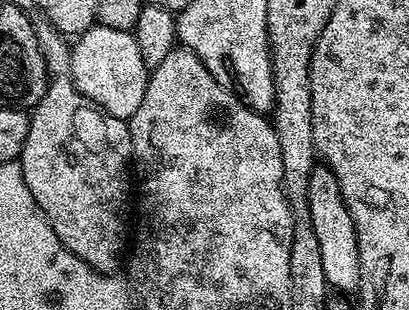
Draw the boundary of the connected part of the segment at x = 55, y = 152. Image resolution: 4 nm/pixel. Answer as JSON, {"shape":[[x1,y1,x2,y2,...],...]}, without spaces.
{"shape":[[43,17,33,18,32,24,50,78,46,93,30,111,30,134,26,137,26,145,18,160,22,177,46,221,50,221,54,233,58,233,58,241,62,241,62,245,66,245,74,257,86,261,86,265,101,275,111,275,121,270,130,247,128,163,130,167,132,138,128,124,100,110,77,89,76,82,72,80,72,43,64,34]]}

